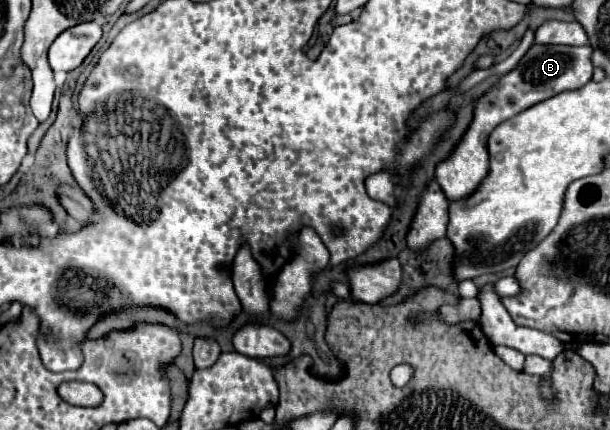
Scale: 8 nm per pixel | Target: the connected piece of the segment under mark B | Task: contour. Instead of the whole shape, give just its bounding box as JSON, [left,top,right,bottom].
[435,45,592,201]

